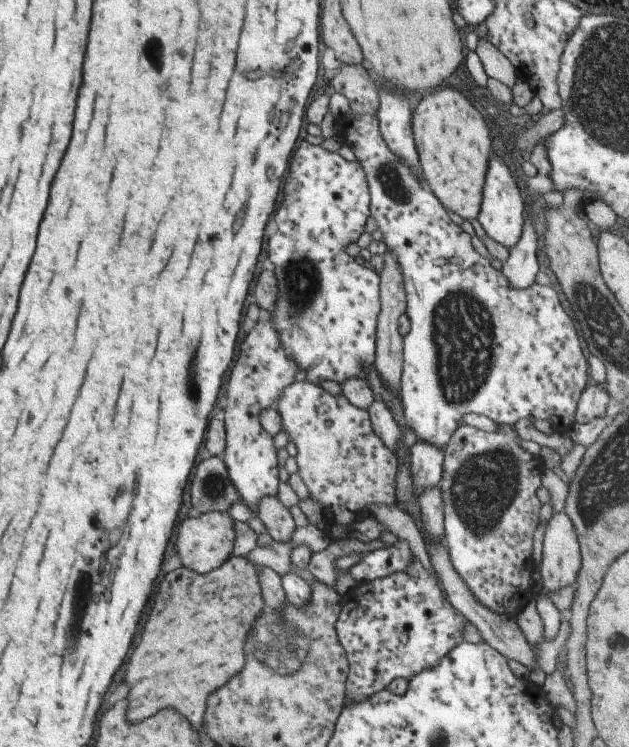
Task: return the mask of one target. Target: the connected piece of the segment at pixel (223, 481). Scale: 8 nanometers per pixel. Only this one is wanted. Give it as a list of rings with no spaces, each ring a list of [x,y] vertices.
[[[212,456],[198,464],[190,498],[192,506],[201,514],[210,511],[228,513],[232,504],[241,500],[223,458]]]

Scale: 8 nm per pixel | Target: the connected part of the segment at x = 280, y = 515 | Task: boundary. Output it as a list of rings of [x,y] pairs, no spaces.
[[[268,495],[257,504],[256,516],[262,520],[274,541],[289,541],[296,525],[292,514],[288,511],[277,495]]]

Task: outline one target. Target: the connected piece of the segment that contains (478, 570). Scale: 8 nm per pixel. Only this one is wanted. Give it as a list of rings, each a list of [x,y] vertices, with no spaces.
[[[465,422],[460,424],[458,428],[450,436],[450,440],[444,448],[445,459],[443,460],[443,471],[440,482],[438,484],[441,495],[444,501],[444,530],[443,538],[447,546],[450,560],[453,567],[461,579],[464,579],[469,586],[469,590],[473,595],[490,610],[497,612],[501,615],[506,615],[515,618],[526,605],[538,595],[532,588],[532,574],[536,570],[536,565],[532,559],[532,544],[534,544],[534,532],[536,526],[539,524],[540,507],[542,506],[541,500],[538,498],[537,490],[542,487],[541,474],[544,470],[543,459],[540,456],[534,456],[530,452],[520,447],[521,438],[517,436],[515,425],[498,425],[496,430],[487,432],[472,425],[467,425]]]

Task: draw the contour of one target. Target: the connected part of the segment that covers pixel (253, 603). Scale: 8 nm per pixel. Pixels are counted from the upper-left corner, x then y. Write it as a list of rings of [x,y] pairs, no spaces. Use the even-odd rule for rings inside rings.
[[[232,555],[218,568],[204,574],[184,566],[166,573],[154,598],[148,622],[126,668],[126,680],[134,686],[128,696],[130,722],[142,722],[158,710],[172,707],[180,711],[197,731],[200,730],[207,698],[244,668],[247,636],[257,617],[266,610],[259,570],[260,566],[253,565],[248,557]]]

